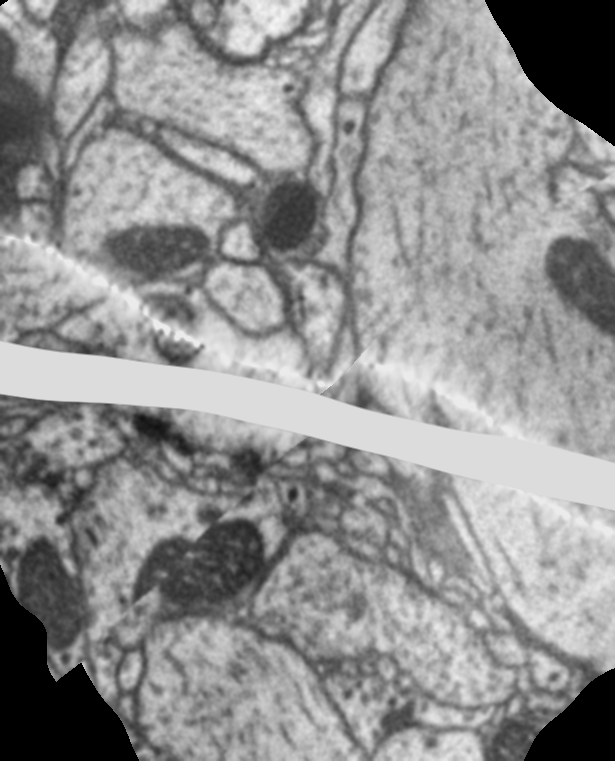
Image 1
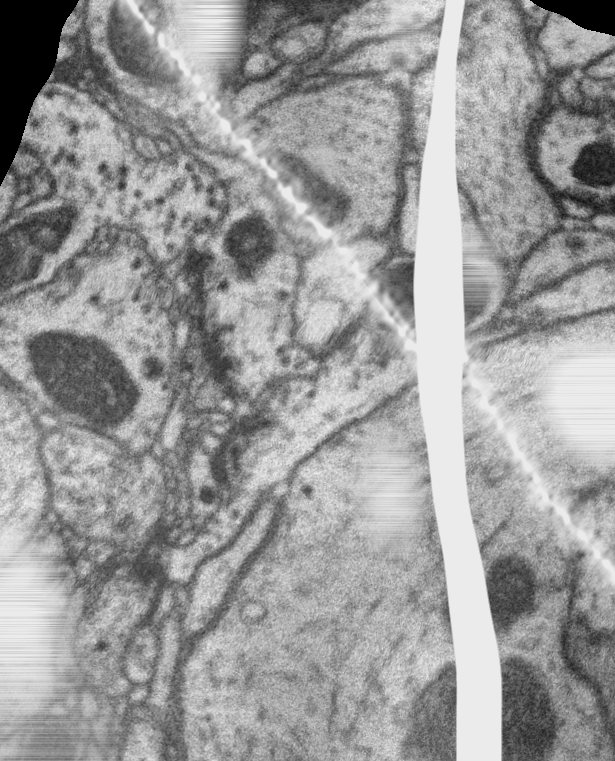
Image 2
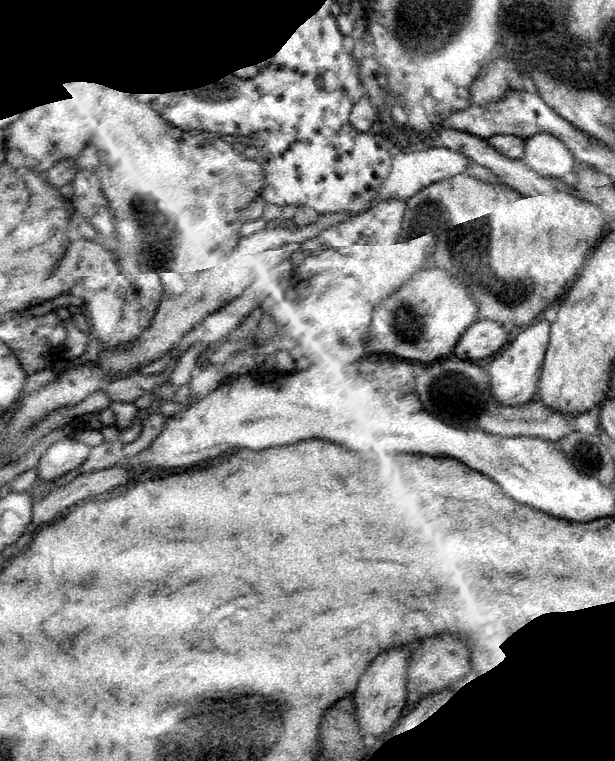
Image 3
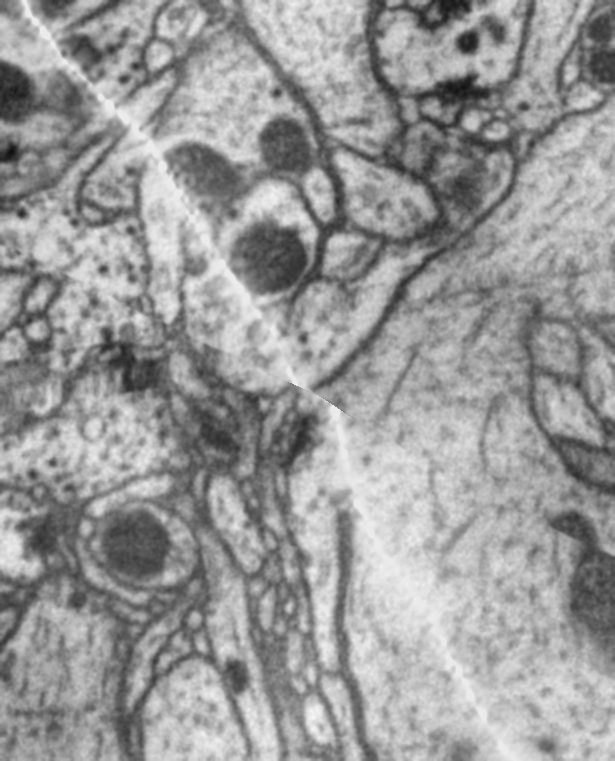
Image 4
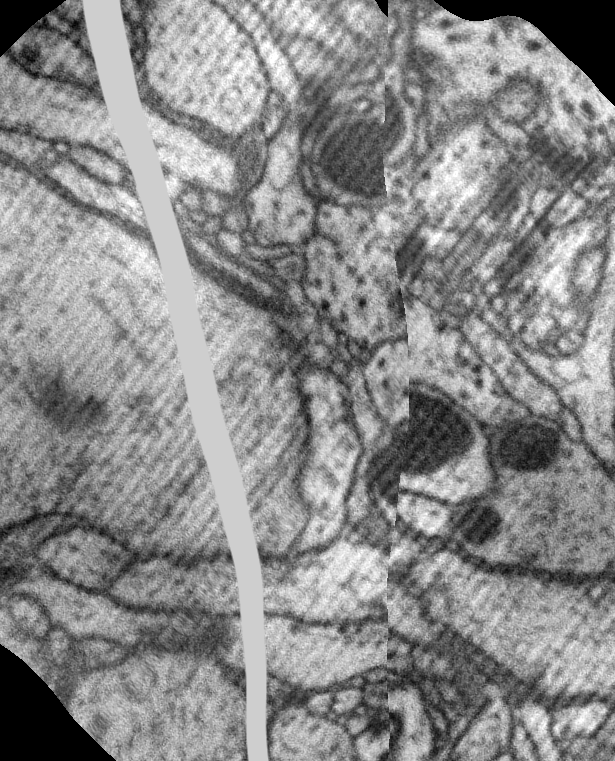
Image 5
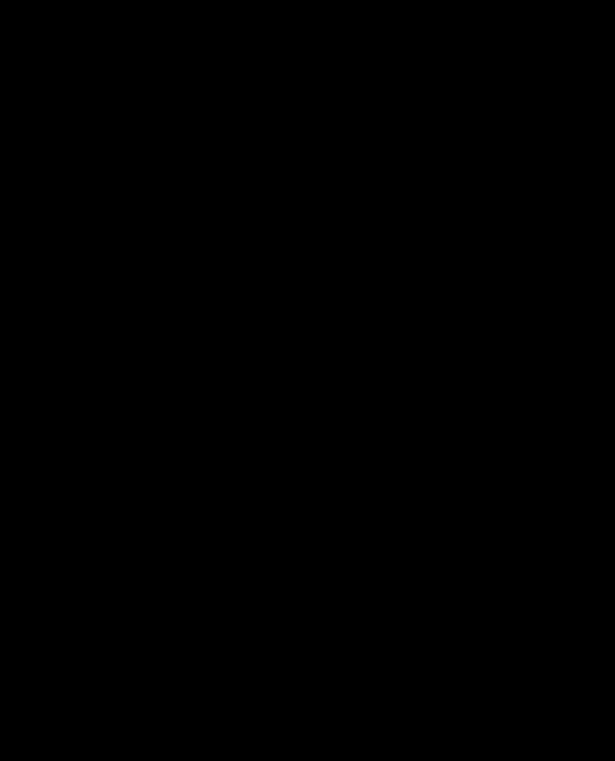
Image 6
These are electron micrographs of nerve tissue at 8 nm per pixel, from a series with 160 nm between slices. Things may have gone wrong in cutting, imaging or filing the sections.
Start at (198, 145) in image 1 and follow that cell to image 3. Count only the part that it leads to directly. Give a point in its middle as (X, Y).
(514, 374)

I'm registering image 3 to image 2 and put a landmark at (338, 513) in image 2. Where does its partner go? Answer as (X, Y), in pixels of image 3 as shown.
(274, 502)

